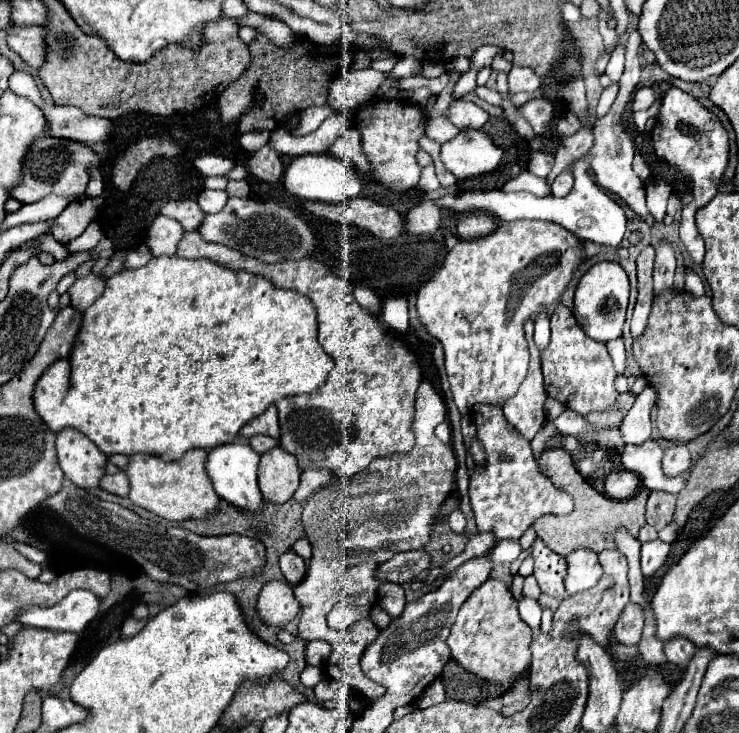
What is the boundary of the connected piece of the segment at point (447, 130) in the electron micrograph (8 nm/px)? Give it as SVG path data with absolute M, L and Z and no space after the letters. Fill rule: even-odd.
M438 116L438 118L430 118L428 126L426 126L426 136L444 144L448 140L452 140L460 130L446 118L446 116Z

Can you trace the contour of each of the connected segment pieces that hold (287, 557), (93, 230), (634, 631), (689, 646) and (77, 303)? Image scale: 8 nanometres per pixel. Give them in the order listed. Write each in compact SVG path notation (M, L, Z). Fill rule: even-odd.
M292 550L284 552L282 558L280 558L280 568L290 582L300 582L302 580L302 566L306 566L304 560L298 554L294 554Z
M92 222L82 236L78 236L78 238L74 238L72 242L66 244L66 250L68 250L70 254L76 254L76 252L88 250L88 248L94 248L94 244L98 244L98 240L102 240L102 238L104 238L104 232L102 232L100 224Z
M630 602L630 604L624 606L624 610L622 610L622 614L616 622L614 636L620 644L636 646L640 642L642 628L644 628L644 610Z
M676 638L676 640L668 640L664 642L664 656L670 664L676 664L676 666L688 666L692 654L694 654L694 644L690 640L684 640L684 638Z
M88 274L84 278L78 278L70 288L68 288L68 294L70 294L70 304L84 312L98 296L102 296L104 292L104 284L106 280L98 278L96 274Z

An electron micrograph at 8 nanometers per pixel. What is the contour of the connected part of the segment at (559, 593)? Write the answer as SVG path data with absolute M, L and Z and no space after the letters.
M540 538L532 544L532 558L536 562L534 576L544 594L564 598L564 574L566 574L566 560L564 556L552 552Z

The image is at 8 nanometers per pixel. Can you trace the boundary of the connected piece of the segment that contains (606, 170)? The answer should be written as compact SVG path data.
M630 30L628 32L630 38L628 38L628 44L626 44L626 70L620 78L620 90L618 90L618 96L610 108L610 112L602 118L596 120L596 126L594 126L594 146L592 150L586 154L590 166L592 166L592 172L596 176L596 182L598 186L606 188L608 192L620 196L636 214L640 214L644 218L644 222L648 224L654 224L654 218L650 216L648 208L646 208L646 190L644 190L644 184L642 180L634 174L632 170L632 158L634 158L634 142L630 140L628 132L624 130L622 126L622 110L626 106L626 102L630 100L630 94L636 90L638 82L640 82L640 58L638 58L638 50L640 50L640 36L636 30Z

